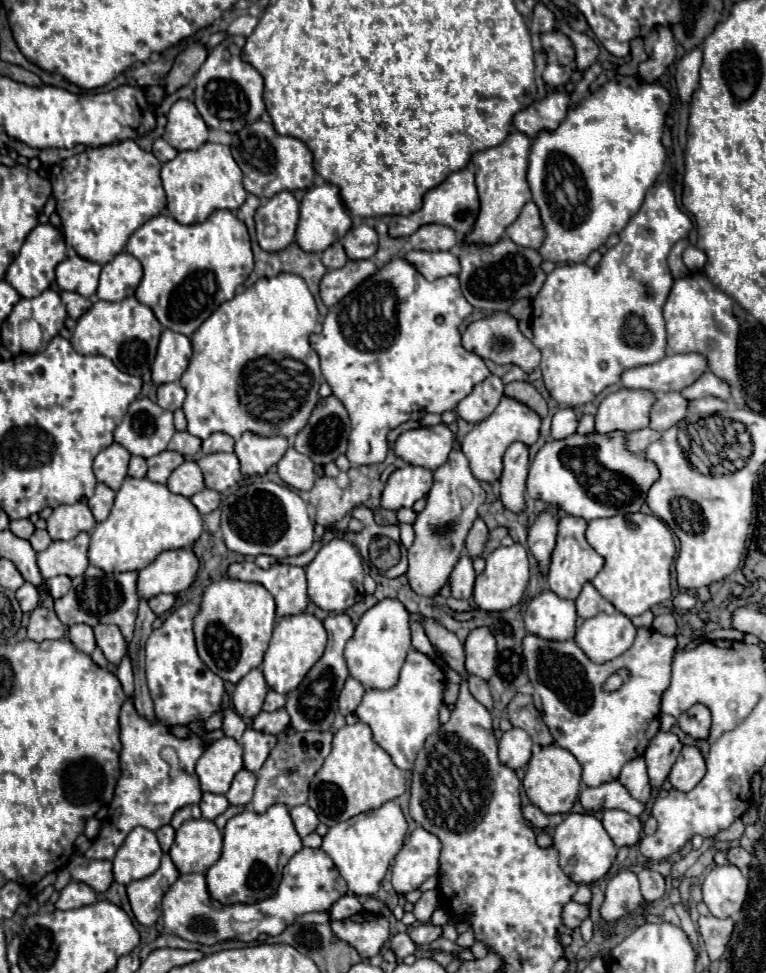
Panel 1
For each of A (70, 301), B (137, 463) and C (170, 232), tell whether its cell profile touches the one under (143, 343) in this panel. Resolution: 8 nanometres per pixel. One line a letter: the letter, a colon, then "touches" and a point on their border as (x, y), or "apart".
A: touches (86, 310)
B: apart
C: touches (151, 310)

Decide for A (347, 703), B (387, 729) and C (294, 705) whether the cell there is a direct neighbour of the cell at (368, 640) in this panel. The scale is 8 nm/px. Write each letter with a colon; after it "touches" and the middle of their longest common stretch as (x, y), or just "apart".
A: touches (359, 681)
B: touches (398, 675)
C: touches (343, 651)

